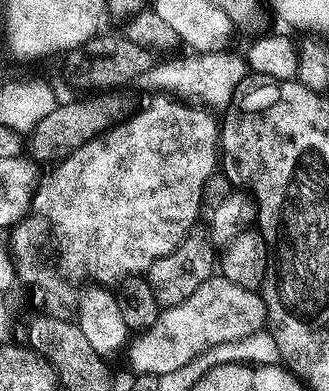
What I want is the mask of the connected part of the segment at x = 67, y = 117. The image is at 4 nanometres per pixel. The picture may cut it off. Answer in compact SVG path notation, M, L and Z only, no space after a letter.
M105 90L100 94L89 94L86 100L73 100L70 104L58 103L41 122L32 128L33 137L32 159L37 162L41 160L53 160L64 157L73 152L79 146L83 146L91 138L95 138L101 132L113 127L114 124L133 115L135 105L129 96L121 90Z

